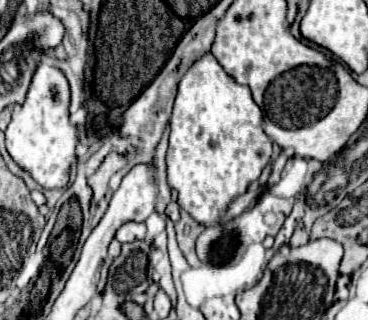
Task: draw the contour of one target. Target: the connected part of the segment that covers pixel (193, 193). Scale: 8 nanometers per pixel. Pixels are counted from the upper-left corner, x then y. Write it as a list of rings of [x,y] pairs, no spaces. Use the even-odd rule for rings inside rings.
[[[208,51],[204,57],[194,61],[194,65],[184,73],[178,83],[178,95],[174,101],[170,117],[170,147],[166,155],[168,165],[168,183],[178,191],[178,205],[188,211],[202,225],[214,225],[220,217],[220,211],[228,203],[242,195],[252,181],[256,181],[262,169],[270,163],[272,147],[270,137],[262,129],[262,111],[252,101],[250,89],[238,85]]]

